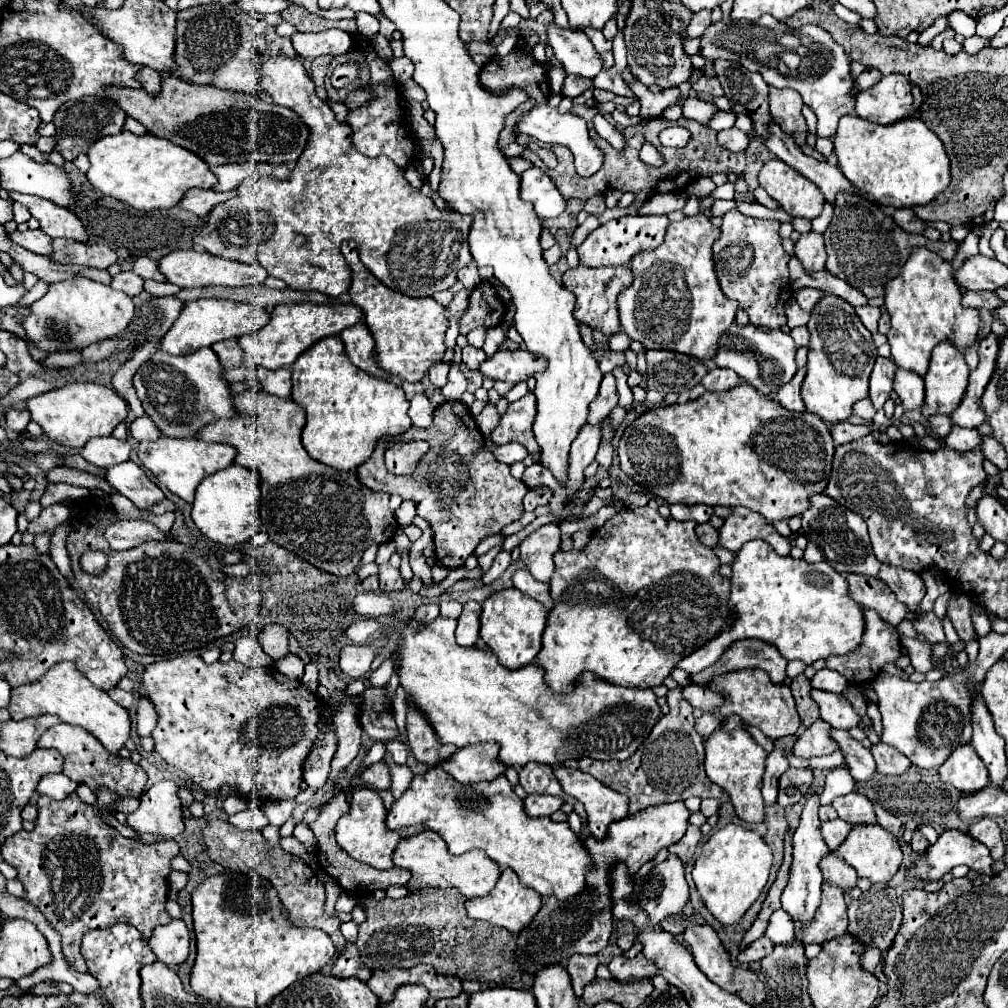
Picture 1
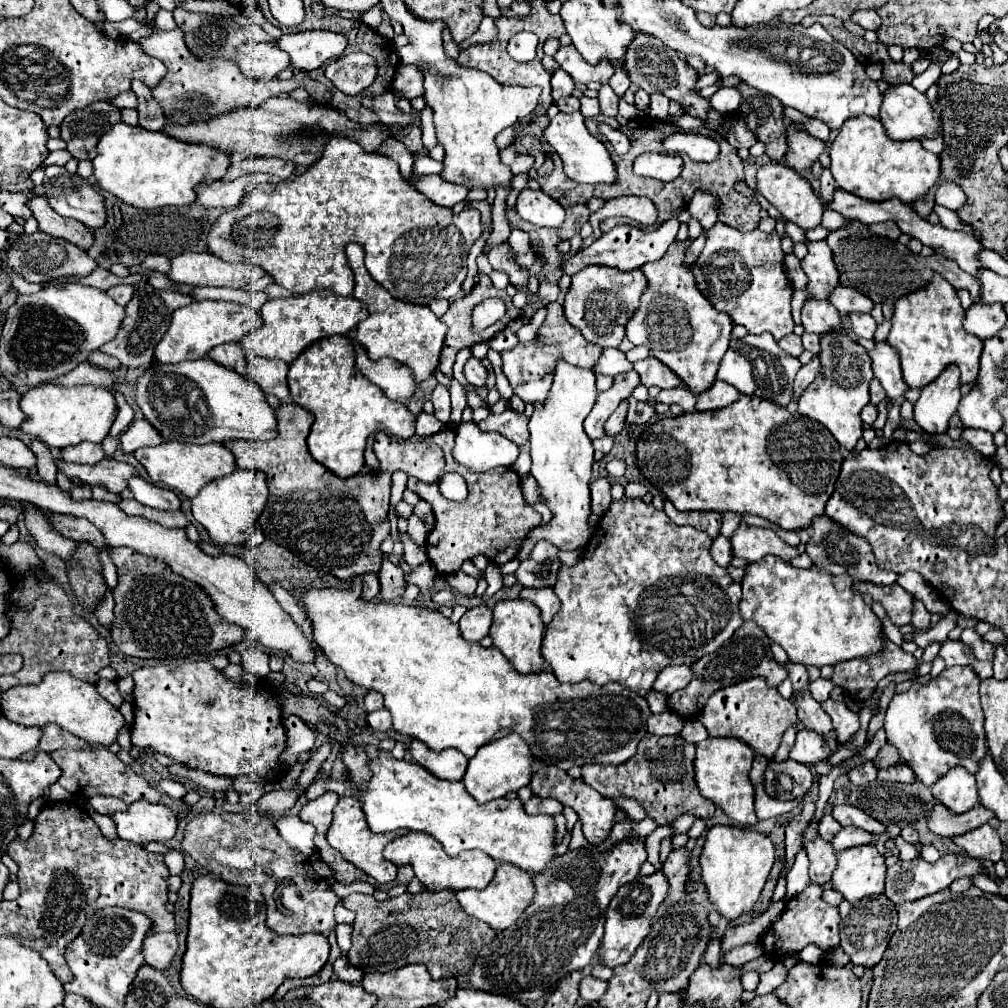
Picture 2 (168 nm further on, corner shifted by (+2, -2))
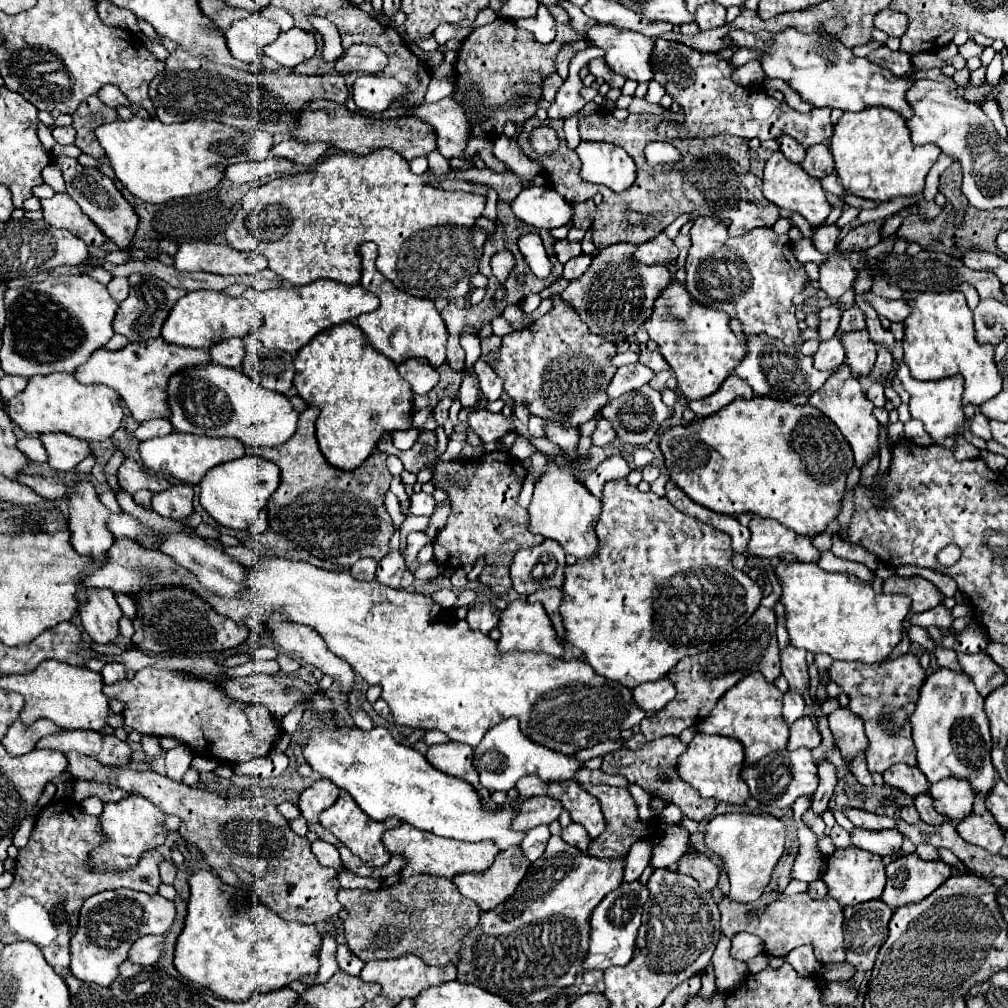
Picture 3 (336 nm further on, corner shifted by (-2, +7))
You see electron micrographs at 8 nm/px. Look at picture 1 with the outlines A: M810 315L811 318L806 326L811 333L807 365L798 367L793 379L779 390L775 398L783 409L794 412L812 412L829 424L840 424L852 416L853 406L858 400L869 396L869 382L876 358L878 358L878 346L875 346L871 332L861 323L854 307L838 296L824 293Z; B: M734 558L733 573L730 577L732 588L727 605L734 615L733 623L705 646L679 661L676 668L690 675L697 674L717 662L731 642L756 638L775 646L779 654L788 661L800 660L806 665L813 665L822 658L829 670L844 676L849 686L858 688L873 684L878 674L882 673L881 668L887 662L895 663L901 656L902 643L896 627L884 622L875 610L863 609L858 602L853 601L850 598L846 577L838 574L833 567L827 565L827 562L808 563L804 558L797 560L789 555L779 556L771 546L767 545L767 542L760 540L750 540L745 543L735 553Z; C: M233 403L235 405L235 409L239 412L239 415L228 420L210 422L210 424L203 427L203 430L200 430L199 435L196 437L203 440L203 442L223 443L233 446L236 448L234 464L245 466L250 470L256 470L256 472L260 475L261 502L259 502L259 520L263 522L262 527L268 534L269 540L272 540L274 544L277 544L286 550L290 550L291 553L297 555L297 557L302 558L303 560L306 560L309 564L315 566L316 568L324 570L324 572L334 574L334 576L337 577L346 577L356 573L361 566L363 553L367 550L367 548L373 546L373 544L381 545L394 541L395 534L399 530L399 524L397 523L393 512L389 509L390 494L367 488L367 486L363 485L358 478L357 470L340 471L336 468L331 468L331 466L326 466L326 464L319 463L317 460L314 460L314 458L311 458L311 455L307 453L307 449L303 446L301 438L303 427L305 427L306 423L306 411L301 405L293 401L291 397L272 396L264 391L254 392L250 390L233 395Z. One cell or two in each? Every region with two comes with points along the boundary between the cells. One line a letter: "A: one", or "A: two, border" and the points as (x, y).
A: two, border (806, 367), (806, 372), (800, 385), (800, 396), (806, 410)
B: two, border (864, 609), (864, 630), (860, 644), (843, 655), (828, 656), (824, 659)
C: one

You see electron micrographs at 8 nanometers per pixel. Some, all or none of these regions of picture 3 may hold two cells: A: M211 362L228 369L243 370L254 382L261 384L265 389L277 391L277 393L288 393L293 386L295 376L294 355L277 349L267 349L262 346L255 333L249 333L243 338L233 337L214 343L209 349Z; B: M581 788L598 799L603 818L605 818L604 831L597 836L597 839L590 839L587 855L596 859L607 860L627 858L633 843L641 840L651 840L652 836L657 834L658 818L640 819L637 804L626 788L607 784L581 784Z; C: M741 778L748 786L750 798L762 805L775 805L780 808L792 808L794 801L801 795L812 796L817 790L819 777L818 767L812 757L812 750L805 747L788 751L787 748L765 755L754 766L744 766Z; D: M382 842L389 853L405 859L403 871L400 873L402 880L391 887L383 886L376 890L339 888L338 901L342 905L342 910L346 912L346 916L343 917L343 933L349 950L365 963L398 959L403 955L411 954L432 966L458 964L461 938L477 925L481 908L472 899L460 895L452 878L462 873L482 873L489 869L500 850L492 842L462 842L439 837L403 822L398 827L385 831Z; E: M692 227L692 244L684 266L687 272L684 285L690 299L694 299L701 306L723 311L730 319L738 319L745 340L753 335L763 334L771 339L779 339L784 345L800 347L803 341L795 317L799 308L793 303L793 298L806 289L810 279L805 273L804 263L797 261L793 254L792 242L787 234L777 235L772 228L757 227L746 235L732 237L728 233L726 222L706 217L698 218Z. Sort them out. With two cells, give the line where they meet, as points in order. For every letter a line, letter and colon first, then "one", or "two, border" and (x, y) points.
A: two, border (242, 338), (244, 354), (241, 368)
B: one
C: one
D: two, border (402, 879), (419, 873), (437, 874), (451, 879)
E: one

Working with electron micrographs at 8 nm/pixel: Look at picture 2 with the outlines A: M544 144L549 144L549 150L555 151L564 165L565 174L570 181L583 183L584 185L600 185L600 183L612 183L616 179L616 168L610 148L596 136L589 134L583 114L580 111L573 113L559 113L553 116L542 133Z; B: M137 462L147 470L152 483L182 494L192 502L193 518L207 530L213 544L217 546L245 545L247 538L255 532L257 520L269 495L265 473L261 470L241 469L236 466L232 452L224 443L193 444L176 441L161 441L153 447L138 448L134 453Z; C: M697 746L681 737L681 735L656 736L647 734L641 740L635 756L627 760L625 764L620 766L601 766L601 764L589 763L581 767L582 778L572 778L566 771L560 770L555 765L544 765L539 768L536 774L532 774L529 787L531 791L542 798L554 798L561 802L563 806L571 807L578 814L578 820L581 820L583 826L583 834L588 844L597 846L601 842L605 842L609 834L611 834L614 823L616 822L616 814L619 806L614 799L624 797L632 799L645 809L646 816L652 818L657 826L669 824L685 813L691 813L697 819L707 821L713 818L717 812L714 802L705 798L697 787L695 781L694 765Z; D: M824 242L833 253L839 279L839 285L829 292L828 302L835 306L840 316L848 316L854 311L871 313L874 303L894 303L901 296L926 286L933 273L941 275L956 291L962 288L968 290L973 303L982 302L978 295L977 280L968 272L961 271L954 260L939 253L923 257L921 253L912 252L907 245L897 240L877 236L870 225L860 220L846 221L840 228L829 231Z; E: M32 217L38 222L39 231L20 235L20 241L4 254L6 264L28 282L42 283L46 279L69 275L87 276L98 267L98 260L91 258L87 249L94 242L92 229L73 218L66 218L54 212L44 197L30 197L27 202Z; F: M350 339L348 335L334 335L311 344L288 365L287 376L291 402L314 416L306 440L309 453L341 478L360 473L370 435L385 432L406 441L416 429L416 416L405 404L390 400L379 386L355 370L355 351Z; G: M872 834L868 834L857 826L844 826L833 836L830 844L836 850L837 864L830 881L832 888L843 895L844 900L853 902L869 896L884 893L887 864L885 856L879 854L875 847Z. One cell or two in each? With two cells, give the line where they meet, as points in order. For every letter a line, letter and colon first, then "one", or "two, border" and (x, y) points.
A: one
B: two, border (238, 468), (230, 473), (211, 479), (190, 499)
C: two, border (581, 779), (594, 787), (602, 795), (613, 799)
D: two, border (839, 285), (856, 289), (866, 295), (873, 303)
E: two, border (39, 231), (71, 241), (86, 251)
F: one
G: two, border (871, 843), (852, 845), (836, 852)

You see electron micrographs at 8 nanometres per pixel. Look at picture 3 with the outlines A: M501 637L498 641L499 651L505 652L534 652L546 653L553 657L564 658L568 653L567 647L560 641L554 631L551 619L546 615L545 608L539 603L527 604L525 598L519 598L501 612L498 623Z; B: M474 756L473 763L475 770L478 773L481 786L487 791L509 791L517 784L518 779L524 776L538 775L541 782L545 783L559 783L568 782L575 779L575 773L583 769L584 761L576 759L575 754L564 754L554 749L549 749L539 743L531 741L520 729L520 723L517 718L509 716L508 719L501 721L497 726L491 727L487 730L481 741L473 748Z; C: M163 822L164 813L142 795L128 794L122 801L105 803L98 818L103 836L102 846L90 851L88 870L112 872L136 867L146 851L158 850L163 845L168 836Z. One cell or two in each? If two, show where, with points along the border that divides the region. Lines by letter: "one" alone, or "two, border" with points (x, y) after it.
A: one
B: one
C: one

